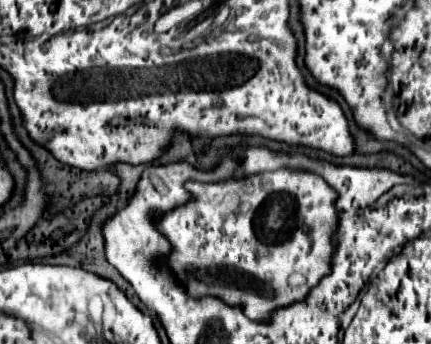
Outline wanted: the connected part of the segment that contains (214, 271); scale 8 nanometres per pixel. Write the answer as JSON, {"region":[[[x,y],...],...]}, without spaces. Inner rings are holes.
{"region":[[[286,169],[254,173],[246,177],[230,177],[216,183],[186,181],[184,189],[192,199],[184,205],[166,211],[156,219],[156,229],[168,239],[170,253],[162,259],[174,279],[194,299],[216,297],[230,307],[240,307],[242,313],[256,323],[268,323],[272,313],[280,307],[302,303],[310,289],[332,271],[332,257],[336,251],[334,235],[340,225],[340,211],[336,207],[338,193],[324,177],[304,169]]]}

